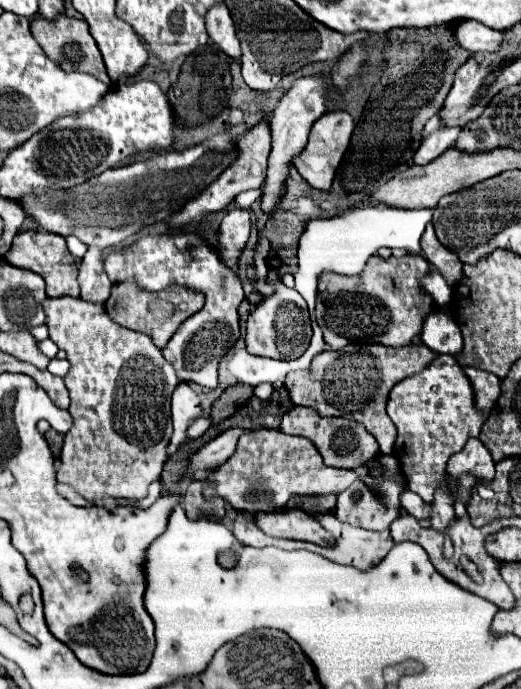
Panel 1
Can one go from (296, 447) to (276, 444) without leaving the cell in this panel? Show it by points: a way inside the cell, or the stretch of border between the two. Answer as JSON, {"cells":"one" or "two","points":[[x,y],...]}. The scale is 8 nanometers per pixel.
{"cells":"one","points":[[286,441]]}

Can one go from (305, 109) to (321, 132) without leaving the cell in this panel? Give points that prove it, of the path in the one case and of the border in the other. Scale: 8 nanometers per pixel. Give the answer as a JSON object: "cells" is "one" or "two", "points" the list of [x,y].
{"cells":"two","points":[[292,165],[294,157],[300,156],[301,152],[303,152],[303,150],[305,149],[313,124],[327,111]]}

